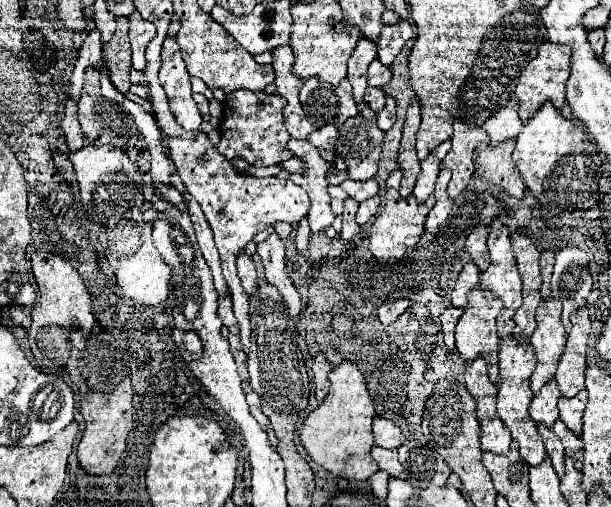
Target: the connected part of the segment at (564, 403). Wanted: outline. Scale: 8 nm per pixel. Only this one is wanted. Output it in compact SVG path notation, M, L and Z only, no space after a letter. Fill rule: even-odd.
M580 391L578 395L574 397L566 397L566 395L560 395L558 399L558 409L560 409L560 419L566 423L566 427L570 431L574 431L576 435L580 435L582 431L582 413L584 413L584 407L586 407L586 401L588 401L588 391Z

